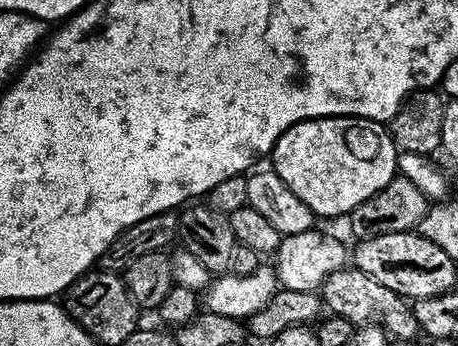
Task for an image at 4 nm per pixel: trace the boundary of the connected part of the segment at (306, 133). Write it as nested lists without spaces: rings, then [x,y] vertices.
[[[320,116],[317,120],[303,120],[294,126],[287,128],[285,132],[278,138],[276,145],[272,147],[270,153],[271,171],[278,174],[278,178],[282,178],[282,182],[286,182],[286,186],[290,186],[290,190],[294,190],[294,194],[298,194],[298,198],[302,198],[302,202],[306,202],[306,206],[310,206],[313,217],[320,216],[340,216],[347,217],[362,202],[366,202],[366,198],[370,198],[374,194],[378,194],[378,190],[382,190],[382,186],[386,186],[398,174],[396,167],[397,150],[392,141],[392,135],[388,133],[387,127],[381,121],[367,120],[361,116]]]

